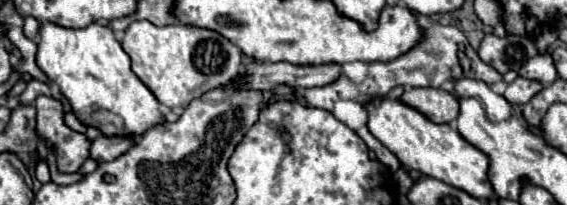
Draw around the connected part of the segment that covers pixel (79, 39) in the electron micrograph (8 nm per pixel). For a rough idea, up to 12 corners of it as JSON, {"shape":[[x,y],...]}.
{"shape":[[41,24],[37,66],[107,136],[159,102],[109,26]]}

